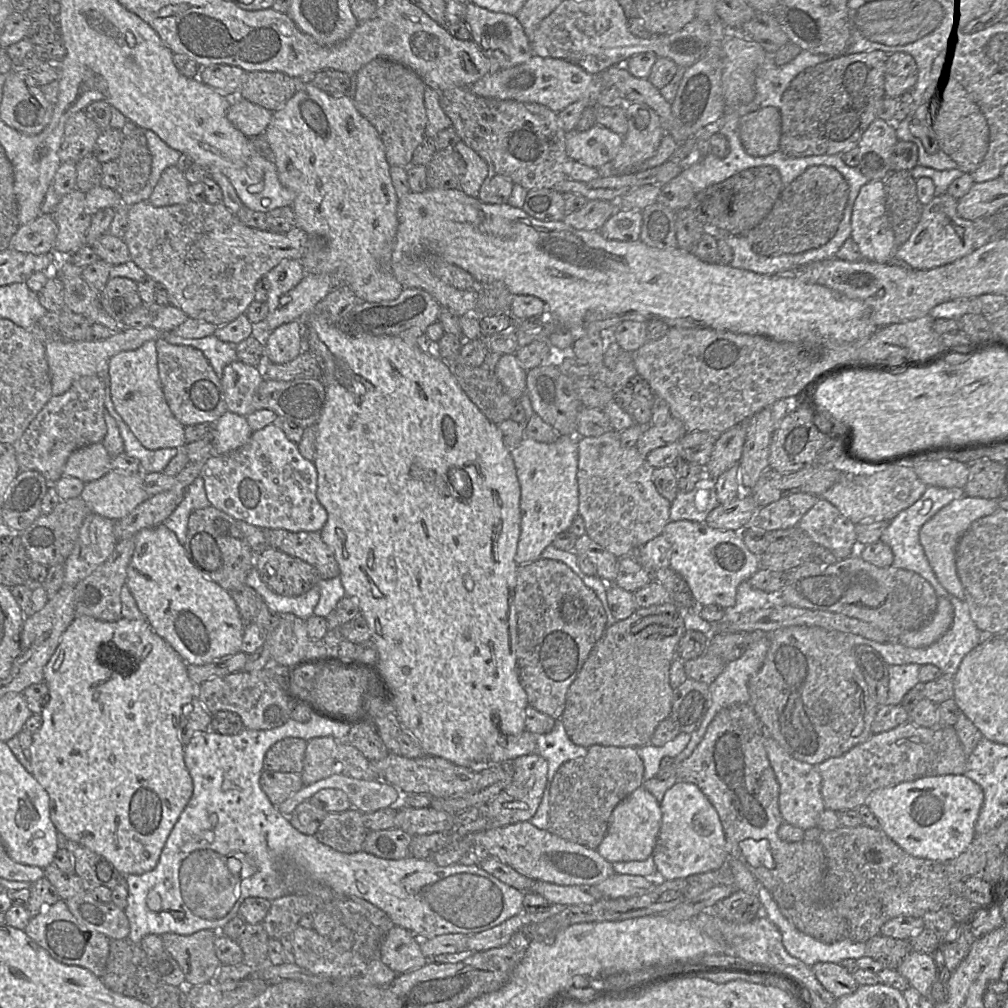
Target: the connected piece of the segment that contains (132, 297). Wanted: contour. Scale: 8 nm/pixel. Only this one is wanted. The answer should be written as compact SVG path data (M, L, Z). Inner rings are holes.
M126 277L110 278L99 293L99 301L100 307L119 323L142 304L137 282Z

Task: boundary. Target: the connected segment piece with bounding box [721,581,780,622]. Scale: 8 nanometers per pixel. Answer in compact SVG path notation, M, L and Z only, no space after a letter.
M744 581L738 586L734 606L726 608L721 622L734 622L748 611L762 609L774 602L780 602L774 599L775 596L777 595L756 589L749 581Z

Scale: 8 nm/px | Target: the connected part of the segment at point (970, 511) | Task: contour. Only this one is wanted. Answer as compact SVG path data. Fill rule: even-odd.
M965 495L941 508L920 529L919 541L937 580L948 593L962 601L964 601L965 594L956 570L955 552L957 544L974 521L991 515L998 509L997 499Z

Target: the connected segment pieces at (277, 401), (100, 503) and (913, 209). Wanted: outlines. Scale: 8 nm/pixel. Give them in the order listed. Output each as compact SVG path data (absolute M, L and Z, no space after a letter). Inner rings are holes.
M264 379L259 386L258 396L260 408L274 411L279 420L288 419L307 428L319 421L326 391L321 379Z
M111 470L84 485L80 497L91 513L113 521L129 515L150 496L144 489L143 472L124 473Z
M909 171L891 172L883 185L887 215L899 247L909 239L918 224L923 205L918 199L916 179Z

